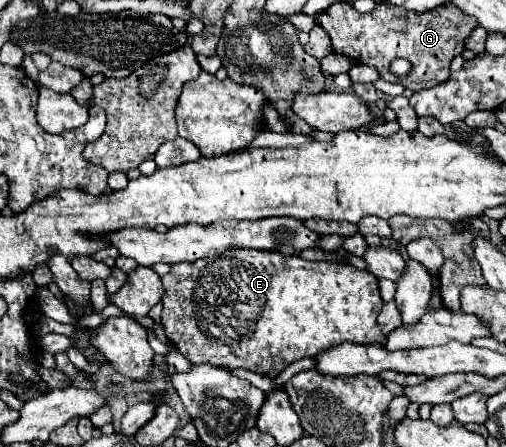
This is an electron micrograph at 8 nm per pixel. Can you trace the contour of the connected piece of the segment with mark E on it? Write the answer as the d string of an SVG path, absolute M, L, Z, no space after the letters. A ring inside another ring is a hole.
M231 249L219 257L209 257L209 259L199 259L193 263L175 263L171 265L171 271L161 277L163 283L163 313L161 313L161 323L167 331L169 341L179 349L181 355L185 355L189 361L193 361L195 365L199 363L209 363L215 367L243 367L267 377L275 377L277 373L281 373L287 365L291 365L293 361L305 359L305 357L313 357L319 349L327 349L331 345L339 345L339 343L363 343L363 345L383 345L387 339L381 335L381 329L377 325L377 313L383 307L379 289L377 289L377 279L369 273L369 271L361 271L353 265L343 265L343 263L327 263L327 261L305 261L301 257L283 257L281 253L267 253L267 251L255 251L255 249Z

